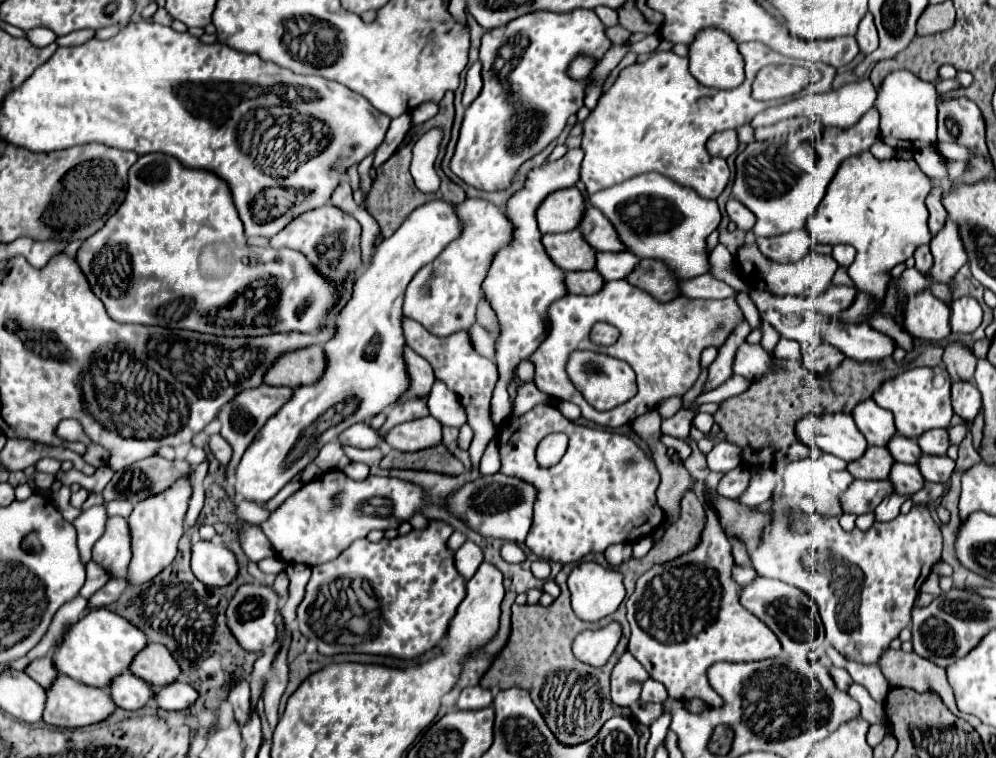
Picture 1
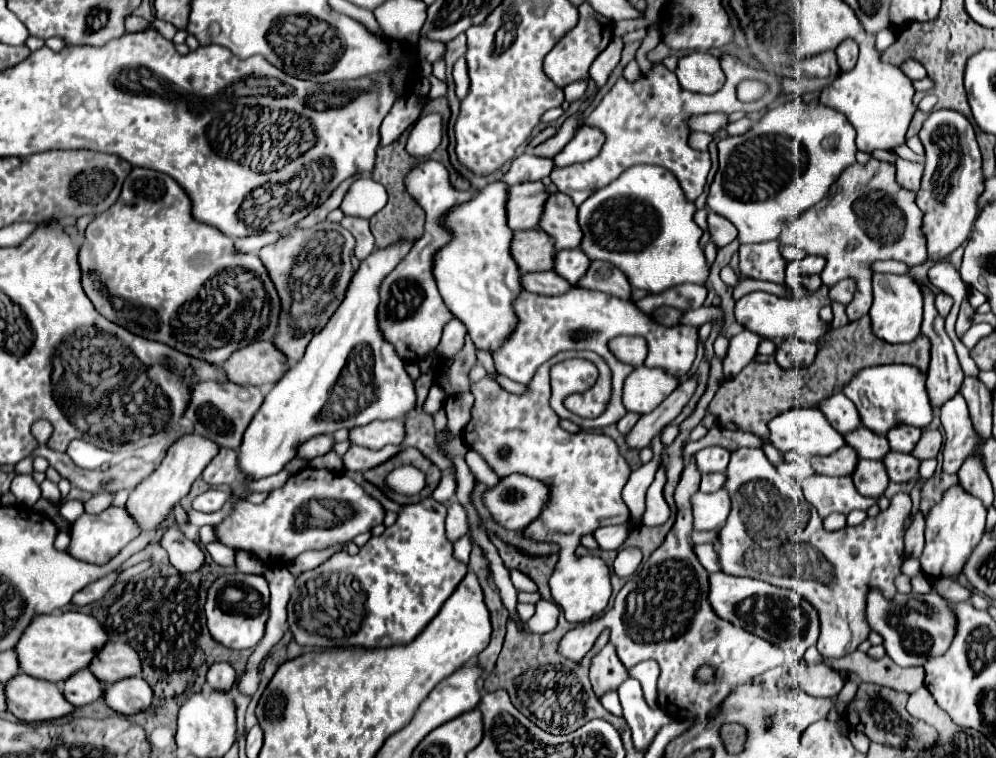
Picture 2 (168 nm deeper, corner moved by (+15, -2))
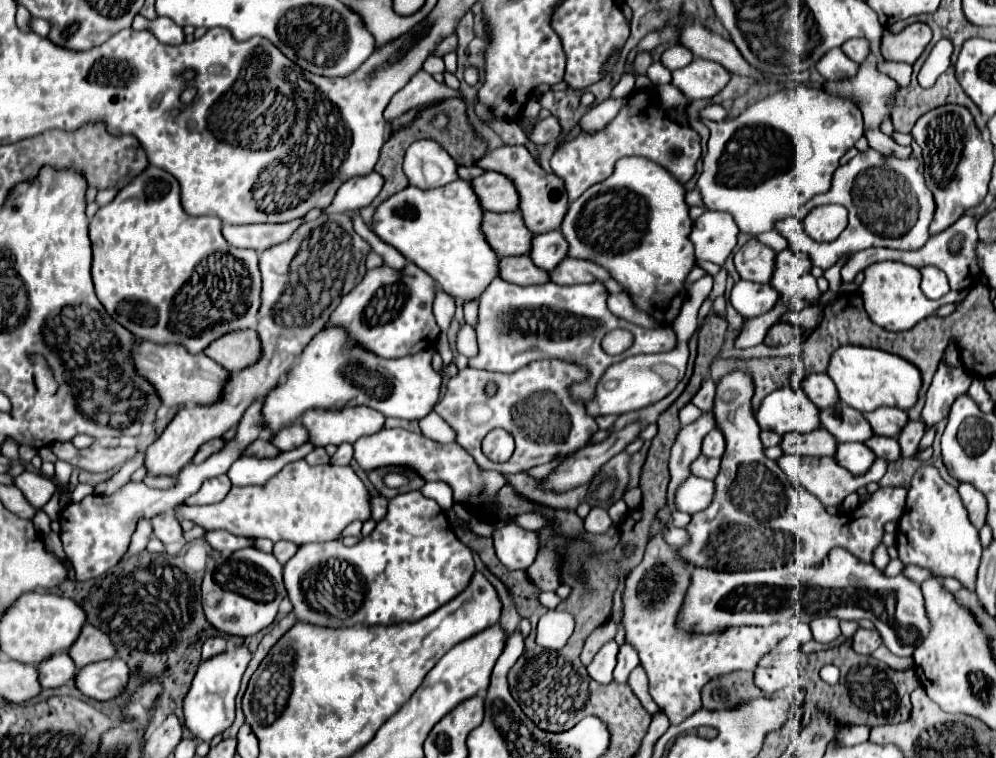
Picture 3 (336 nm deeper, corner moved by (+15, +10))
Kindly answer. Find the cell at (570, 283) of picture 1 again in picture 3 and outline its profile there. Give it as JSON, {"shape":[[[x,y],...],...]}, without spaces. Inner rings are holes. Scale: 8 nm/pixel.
{"shape":[[[509,256],[499,260],[499,278],[511,284],[545,284],[549,272],[537,268],[529,256]]]}

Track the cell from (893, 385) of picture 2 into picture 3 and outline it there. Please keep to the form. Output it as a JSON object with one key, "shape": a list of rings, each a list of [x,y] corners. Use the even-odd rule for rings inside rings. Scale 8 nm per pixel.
{"shape":[[[841,346],[833,352],[829,360],[829,378],[837,386],[839,400],[849,404],[859,412],[871,412],[881,406],[897,406],[901,410],[909,410],[917,402],[917,394],[921,388],[921,372],[901,356],[893,356],[889,352],[881,352],[875,348],[859,348],[859,346]]]}

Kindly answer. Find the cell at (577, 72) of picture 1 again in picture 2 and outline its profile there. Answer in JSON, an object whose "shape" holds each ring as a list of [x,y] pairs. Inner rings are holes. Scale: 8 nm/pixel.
{"shape":[[[583,2],[579,6],[579,22],[577,26],[565,34],[553,48],[549,54],[545,56],[543,70],[551,82],[559,88],[565,88],[567,84],[581,80],[581,78],[589,78],[589,66],[591,62],[607,48],[607,44],[613,38],[613,22],[601,14],[597,14],[587,2]]]}

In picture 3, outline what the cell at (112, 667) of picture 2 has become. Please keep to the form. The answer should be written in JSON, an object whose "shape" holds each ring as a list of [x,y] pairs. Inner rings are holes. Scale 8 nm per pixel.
{"shape":[[[85,624],[81,634],[77,636],[77,642],[73,642],[71,652],[67,652],[77,668],[83,668],[91,662],[107,660],[115,656],[115,646],[111,644],[107,634],[101,634],[95,626]]]}

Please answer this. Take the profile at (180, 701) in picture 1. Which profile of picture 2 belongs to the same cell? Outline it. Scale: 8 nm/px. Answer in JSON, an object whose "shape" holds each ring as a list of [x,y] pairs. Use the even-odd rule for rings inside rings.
{"shape":[[[125,678],[105,690],[105,702],[119,714],[139,714],[153,704],[153,688],[141,678]]]}

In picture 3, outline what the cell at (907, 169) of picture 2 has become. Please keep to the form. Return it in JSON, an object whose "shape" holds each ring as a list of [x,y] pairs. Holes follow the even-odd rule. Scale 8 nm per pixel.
{"shape":[[[865,130],[863,134],[867,138],[867,144],[875,150],[879,150],[885,156],[897,156],[897,158],[909,158],[911,156],[911,146],[899,146],[893,142],[891,136],[885,136],[879,130]]]}

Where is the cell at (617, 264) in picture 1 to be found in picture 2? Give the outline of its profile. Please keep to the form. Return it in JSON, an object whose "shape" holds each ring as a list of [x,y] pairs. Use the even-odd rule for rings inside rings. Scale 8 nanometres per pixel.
{"shape":[[[561,250],[555,254],[555,272],[569,280],[573,286],[585,276],[585,270],[589,270],[591,260],[585,258],[583,250]]]}

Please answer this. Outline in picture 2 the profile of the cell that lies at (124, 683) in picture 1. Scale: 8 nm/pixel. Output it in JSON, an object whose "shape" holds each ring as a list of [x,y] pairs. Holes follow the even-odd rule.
{"shape":[[[79,670],[69,680],[65,680],[61,688],[63,688],[63,696],[73,706],[87,706],[95,700],[101,700],[103,692],[105,692],[105,684],[97,682],[97,678],[93,678],[91,670]]]}

